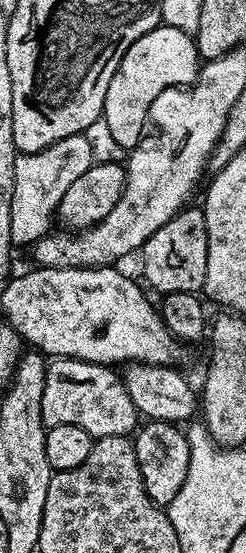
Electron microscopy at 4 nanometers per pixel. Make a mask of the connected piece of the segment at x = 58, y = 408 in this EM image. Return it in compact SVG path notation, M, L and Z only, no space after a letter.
M52 358L48 362L46 388L42 388L42 420L45 427L74 424L86 431L87 434L92 435L93 439L106 436L128 436L138 426L134 400L130 400L130 392L126 392L123 377L111 366L99 366L77 358Z

